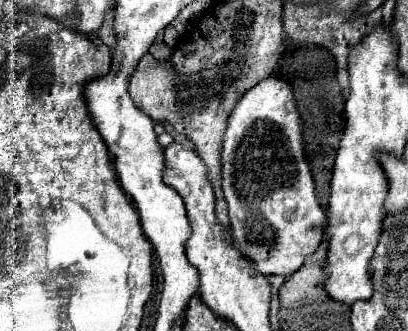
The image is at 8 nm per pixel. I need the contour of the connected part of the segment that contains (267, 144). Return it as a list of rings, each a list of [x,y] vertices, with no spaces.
[[[270,76],[250,88],[232,110],[222,144],[222,188],[226,194],[230,224],[236,246],[244,256],[256,262],[264,276],[292,276],[308,256],[312,256],[324,238],[324,210],[316,196],[316,186],[308,156],[304,150],[304,124],[296,106],[294,88],[280,76]]]

